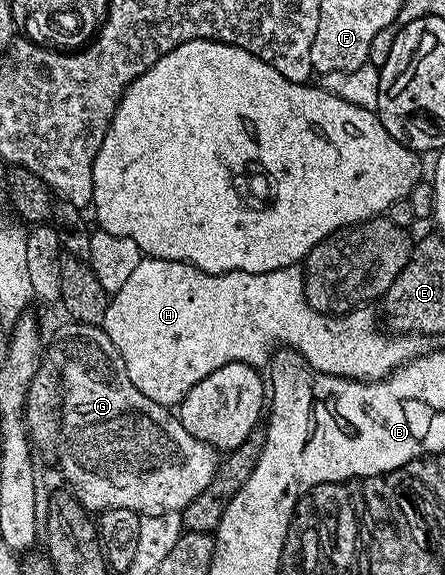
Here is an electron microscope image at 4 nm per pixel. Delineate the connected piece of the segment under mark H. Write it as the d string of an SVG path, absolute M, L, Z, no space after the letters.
M145 256L142 257L139 268L135 268L135 272L131 272L127 284L123 284L123 288L119 288L119 292L112 294L104 307L103 329L107 332L107 336L111 336L111 344L115 344L115 348L119 348L119 356L123 356L123 364L127 368L127 376L131 376L131 384L135 384L135 388L139 388L139 392L143 392L143 396L155 400L155 404L177 408L180 407L182 398L187 396L187 392L191 392L191 388L195 388L195 384L199 384L200 378L211 376L211 372L223 368L223 364L242 362L258 368L268 367L269 357L273 355L276 346L302 354L305 363L311 369L319 371L320 374L330 374L336 378L354 378L357 382L379 382L382 378L389 377L397 367L405 365L410 358L426 353L427 345L425 346L426 339L424 337L416 334L394 334L386 332L384 329L381 331L377 327L377 322L373 319L371 311L372 309L362 308L340 316L315 312L309 307L305 299L305 275L300 265L279 268L275 272L267 272L266 274L243 272L242 270L232 270L226 274L208 274L199 268L188 266L186 262L172 262L171 260Z

